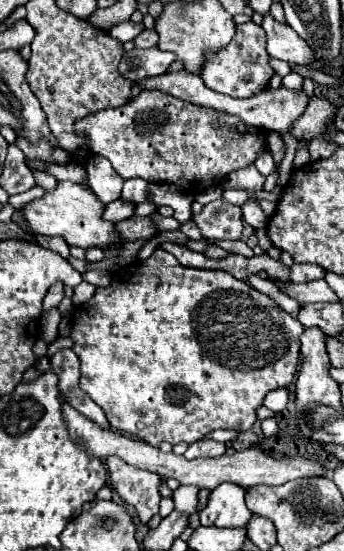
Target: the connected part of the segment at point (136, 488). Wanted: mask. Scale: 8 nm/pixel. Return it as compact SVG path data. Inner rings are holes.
M108 456L106 466L110 472L110 486L128 506L138 512L140 522L148 524L148 520L158 514L158 504L162 498L158 488L162 478L154 472L128 466L120 456Z

